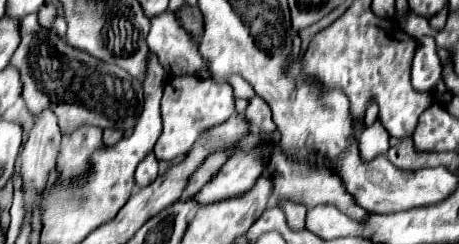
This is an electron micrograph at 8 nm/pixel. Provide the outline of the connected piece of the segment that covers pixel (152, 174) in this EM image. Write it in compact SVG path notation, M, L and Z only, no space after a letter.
M149 153L149 155L137 165L135 181L137 181L139 187L147 187L147 185L151 185L151 183L157 179L157 173L159 173L159 161L157 161L155 153Z

